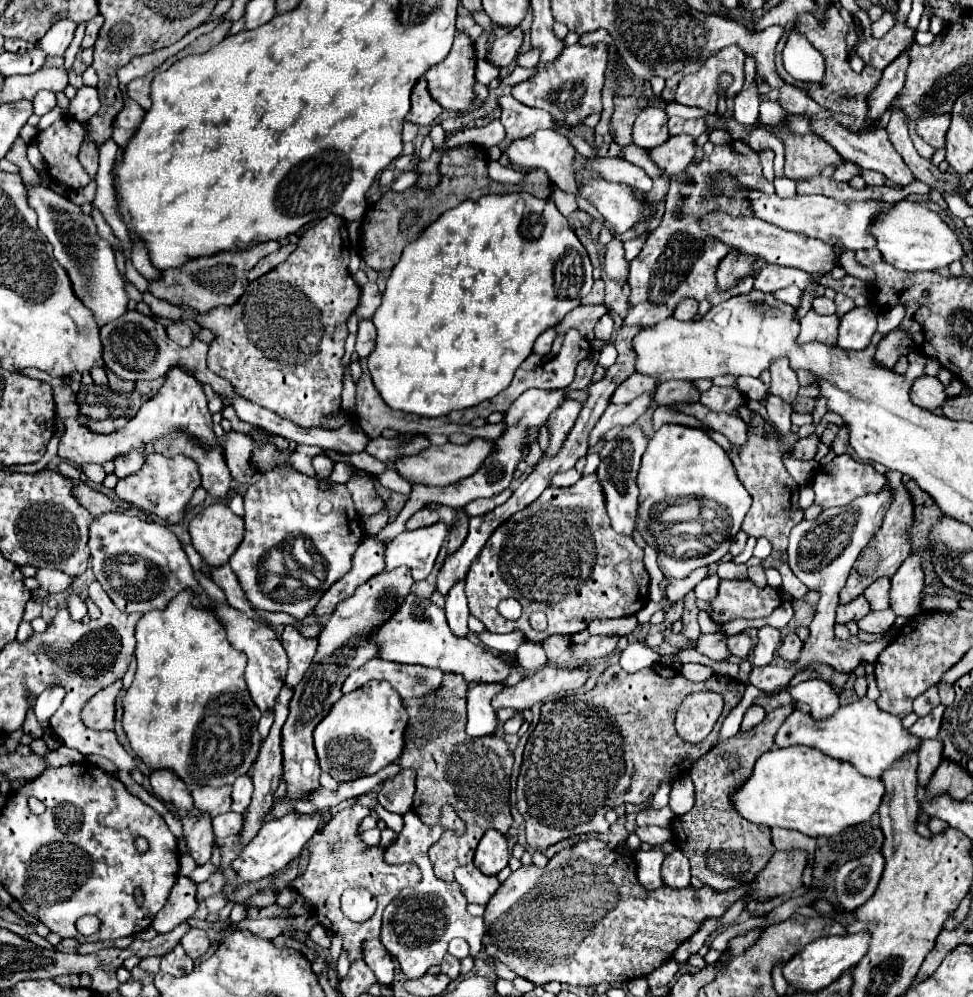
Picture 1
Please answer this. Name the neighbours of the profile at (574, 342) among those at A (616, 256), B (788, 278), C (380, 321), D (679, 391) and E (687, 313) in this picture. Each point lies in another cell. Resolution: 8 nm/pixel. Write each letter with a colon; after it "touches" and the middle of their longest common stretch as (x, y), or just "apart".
A: apart
B: apart
C: touches (506, 387)
D: apart
E: apart

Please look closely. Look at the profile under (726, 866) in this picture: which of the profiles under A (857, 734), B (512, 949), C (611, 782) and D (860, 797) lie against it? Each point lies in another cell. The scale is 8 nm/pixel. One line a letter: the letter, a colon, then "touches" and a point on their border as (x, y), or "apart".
A: touches (780, 727)
B: touches (720, 890)
C: touches (692, 764)
D: touches (739, 786)

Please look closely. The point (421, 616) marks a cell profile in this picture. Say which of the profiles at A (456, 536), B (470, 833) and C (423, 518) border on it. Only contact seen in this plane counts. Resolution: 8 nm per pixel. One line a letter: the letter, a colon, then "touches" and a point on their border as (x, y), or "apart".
A: apart
B: touches (458, 674)
C: apart

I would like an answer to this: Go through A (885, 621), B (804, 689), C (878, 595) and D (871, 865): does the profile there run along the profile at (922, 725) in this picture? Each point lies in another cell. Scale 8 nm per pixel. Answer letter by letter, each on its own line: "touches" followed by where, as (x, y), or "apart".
A: apart
B: apart
C: apart
D: apart

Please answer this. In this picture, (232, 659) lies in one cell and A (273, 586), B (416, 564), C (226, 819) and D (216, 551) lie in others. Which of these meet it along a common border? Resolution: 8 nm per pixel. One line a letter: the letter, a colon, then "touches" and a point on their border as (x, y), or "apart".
A: apart
B: apart
C: apart
D: apart

